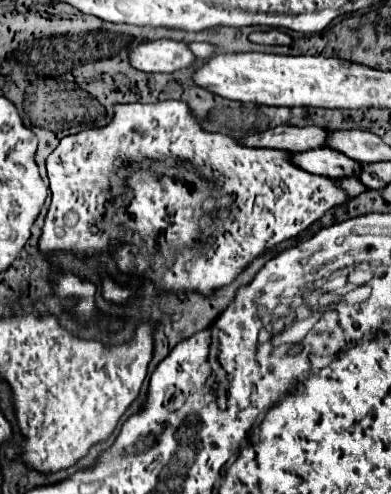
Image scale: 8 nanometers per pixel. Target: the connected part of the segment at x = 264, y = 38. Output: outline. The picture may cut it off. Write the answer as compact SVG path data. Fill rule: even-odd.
M259 30L249 34L249 42L255 44L291 44L291 38L279 30Z

